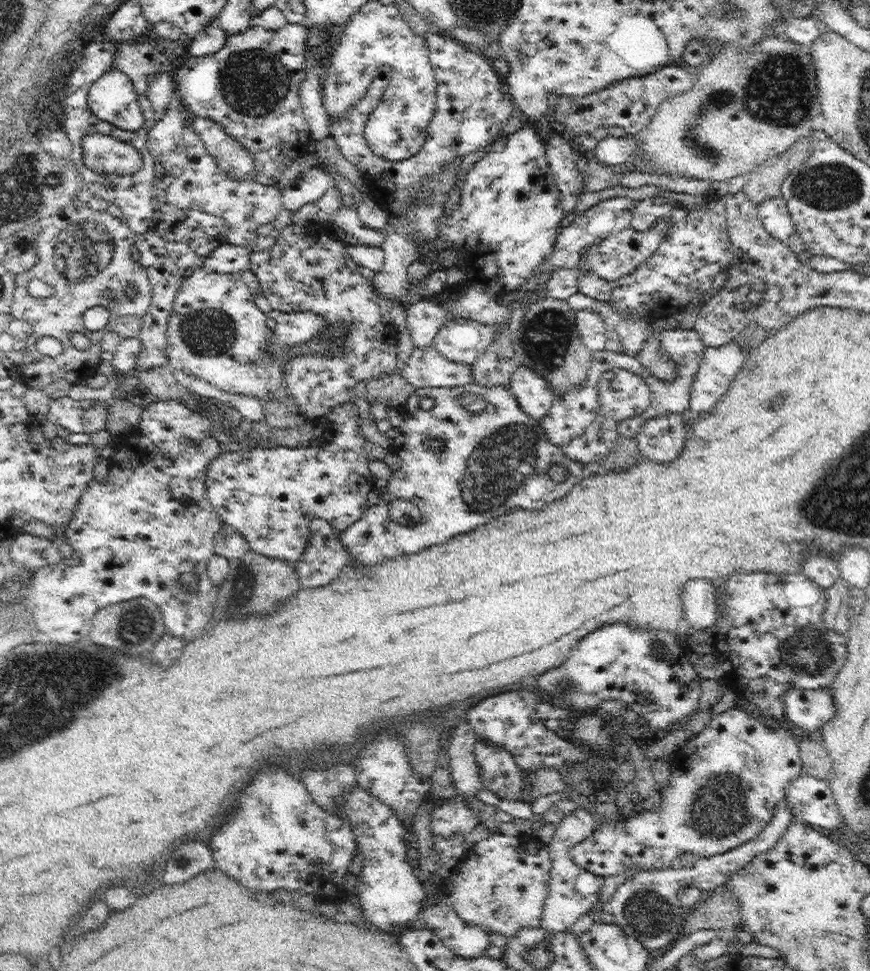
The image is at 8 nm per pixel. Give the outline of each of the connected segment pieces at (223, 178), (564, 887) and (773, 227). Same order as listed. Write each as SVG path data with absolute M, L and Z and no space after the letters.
M190 126L182 133L187 148L188 162L166 192L166 202L174 208L194 208L224 219L228 225L227 244L253 248L262 244L256 230L267 222L280 223L282 214L282 191L274 185L265 185L255 179L239 181L218 167L216 159L208 153L199 134Z
M576 809L566 815L555 825L555 834L552 841L547 845L551 858L552 868L550 869L550 880L548 883L548 895L544 901L540 929L552 937L558 932L568 931L572 925L592 908L601 891L602 877L588 874L573 861L571 848L584 838L592 836L592 832L597 828L597 823L592 819L590 812L585 809Z
M782 198L763 200L757 205L757 215L772 238L786 241L795 231L795 223Z

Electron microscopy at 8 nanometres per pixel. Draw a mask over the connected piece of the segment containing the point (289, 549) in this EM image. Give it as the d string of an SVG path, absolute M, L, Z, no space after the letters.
M354 401L332 408L326 415L326 430L332 434L322 434L320 440L311 440L310 446L286 448L242 449L238 452L222 452L220 457L210 462L206 472L207 500L214 505L214 510L234 530L248 541L251 551L268 558L275 558L288 563L298 563L308 546L309 524L312 519L328 521L336 534L345 531L356 522L368 507L368 494L375 492L375 478L369 470L369 459L365 452L367 440L359 430L361 419Z

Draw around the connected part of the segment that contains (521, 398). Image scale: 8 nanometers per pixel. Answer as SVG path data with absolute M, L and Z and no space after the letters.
M522 364L512 373L508 387L516 397L520 410L534 421L540 421L548 414L556 398L550 383L536 370Z

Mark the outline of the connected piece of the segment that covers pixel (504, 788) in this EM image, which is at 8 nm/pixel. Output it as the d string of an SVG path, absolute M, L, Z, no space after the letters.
M477 739L475 742L475 759L480 767L480 779L482 786L490 790L501 799L507 798L518 800L522 789L528 786L528 776L518 766L511 752L508 752L502 745L497 745L486 739Z

